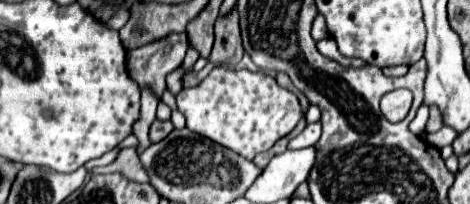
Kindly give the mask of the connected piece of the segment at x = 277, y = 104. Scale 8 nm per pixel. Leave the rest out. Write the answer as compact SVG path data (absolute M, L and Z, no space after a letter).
M214 67L212 73L200 85L196 85L192 89L182 89L176 95L176 103L178 103L178 109L182 111L182 115L186 117L188 129L192 129L194 133L202 133L204 137L220 143L226 149L236 151L238 155L242 155L250 161L258 153L268 151L278 139L288 135L300 123L300 119L304 117L302 107L300 107L294 93L280 87L272 75L266 75L262 71L254 73L254 71L248 71L248 69L228 71L228 69L222 69L222 67Z

